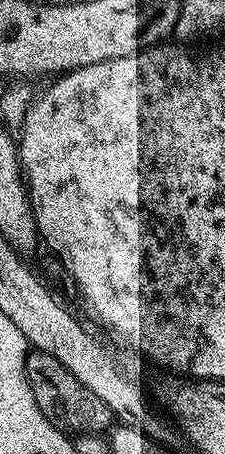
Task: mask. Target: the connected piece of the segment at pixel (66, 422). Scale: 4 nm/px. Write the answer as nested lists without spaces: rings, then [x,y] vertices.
[[[30,352],[25,370],[27,383],[31,383],[31,391],[35,394],[35,403],[39,403],[39,411],[47,415],[52,425],[76,435],[104,434],[114,424],[115,418],[107,403],[103,403],[99,395],[91,395],[91,391],[87,391],[87,387],[83,387],[83,383],[79,383],[79,379],[75,379],[75,375],[71,375],[71,371],[67,371],[67,367],[55,359],[55,355]]]

